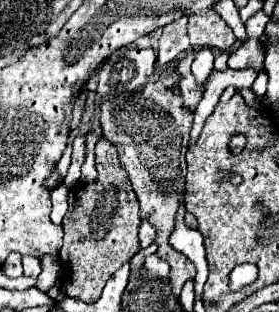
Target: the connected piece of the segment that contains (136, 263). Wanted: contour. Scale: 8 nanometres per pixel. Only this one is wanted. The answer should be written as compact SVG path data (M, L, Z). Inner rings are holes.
M155 243L150 245L149 247L140 250L137 254L135 254L130 261L130 268L134 271L139 271L143 268L144 258L148 255L155 254L158 246Z

